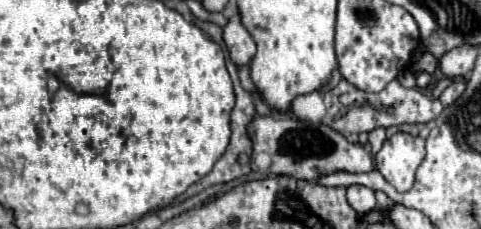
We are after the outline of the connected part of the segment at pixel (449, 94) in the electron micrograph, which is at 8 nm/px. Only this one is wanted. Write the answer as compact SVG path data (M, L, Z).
M453 80L453 82L443 90L443 94L439 96L441 104L443 104L443 106L453 104L453 102L463 94L463 90L465 90L465 82L461 82L461 80Z

